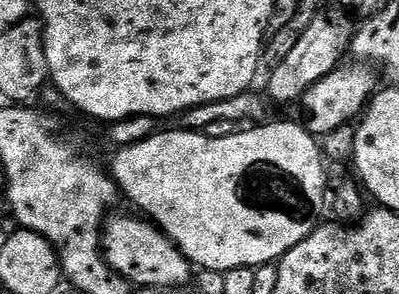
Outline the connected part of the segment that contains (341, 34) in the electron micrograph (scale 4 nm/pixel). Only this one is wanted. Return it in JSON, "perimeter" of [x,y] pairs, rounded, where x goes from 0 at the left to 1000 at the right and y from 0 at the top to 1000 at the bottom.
{"perimeter":[[[797,54],[774,85],[774,95],[754,109],[752,133],[727,170],[724,190],[704,218],[677,228],[679,269],[669,279],[667,330],[682,350],[689,347],[739,347],[757,337],[759,320],[794,272],[825,259],[825,245],[847,238],[860,194],[872,194],[880,163],[880,133],[885,126],[885,75],[870,61],[812,61]]]}

